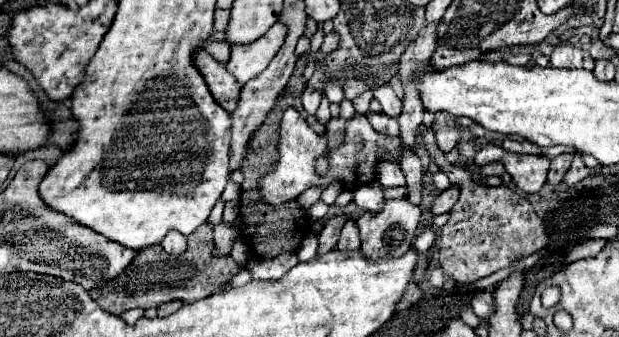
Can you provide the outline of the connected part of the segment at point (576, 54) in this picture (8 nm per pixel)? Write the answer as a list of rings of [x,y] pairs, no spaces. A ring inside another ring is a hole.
[[[569,43],[555,45],[549,61],[551,61],[551,67],[563,67],[563,69],[577,69],[577,67],[593,69],[593,65],[595,65],[595,61],[587,49],[577,49]]]

